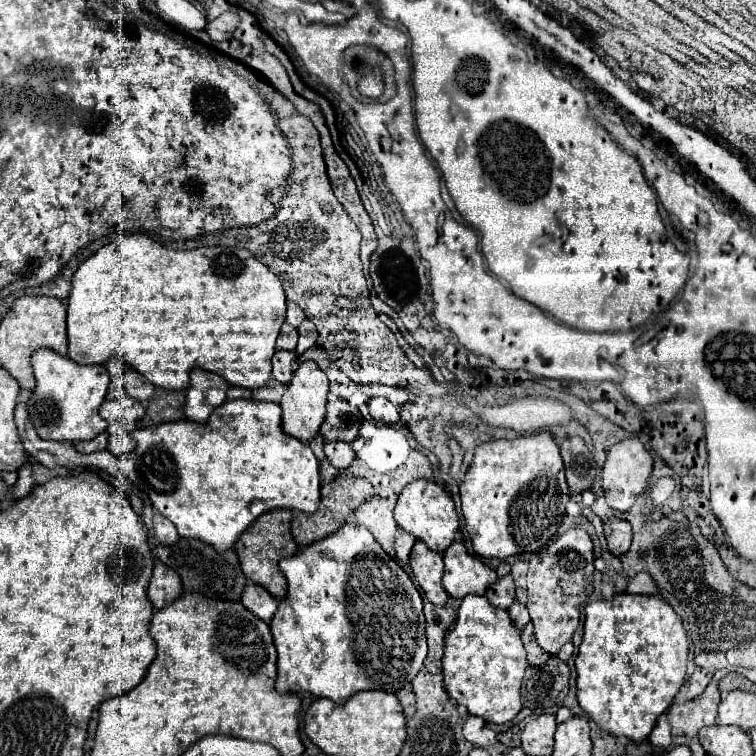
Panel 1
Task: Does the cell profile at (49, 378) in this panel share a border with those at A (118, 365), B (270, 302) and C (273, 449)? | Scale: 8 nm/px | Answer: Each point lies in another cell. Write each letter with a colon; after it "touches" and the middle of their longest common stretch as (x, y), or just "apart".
A: touches (106, 370)
B: touches (83, 364)
C: touches (38, 434)

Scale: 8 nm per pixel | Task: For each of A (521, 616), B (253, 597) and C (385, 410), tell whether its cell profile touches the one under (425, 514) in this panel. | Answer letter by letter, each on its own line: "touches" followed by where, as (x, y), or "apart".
A: apart
B: apart
C: apart

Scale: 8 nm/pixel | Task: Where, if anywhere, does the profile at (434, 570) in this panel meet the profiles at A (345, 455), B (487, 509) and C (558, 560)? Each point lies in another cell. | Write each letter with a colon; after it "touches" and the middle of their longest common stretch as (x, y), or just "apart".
A: apart
B: apart
C: apart

